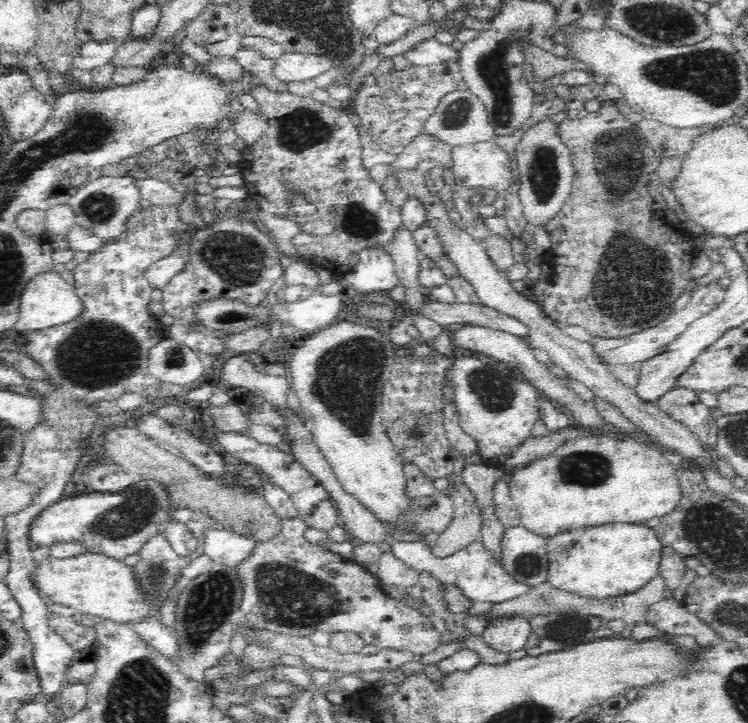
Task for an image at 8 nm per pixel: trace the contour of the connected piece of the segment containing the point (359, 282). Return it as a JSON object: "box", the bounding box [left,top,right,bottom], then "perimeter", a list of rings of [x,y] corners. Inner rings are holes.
{"box":[342,251,399,297],"perimeter":[[[363,251],[359,255],[358,265],[342,278],[348,280],[350,286],[355,287],[355,290],[360,296],[368,297],[368,294],[384,294],[384,292],[392,291],[398,284],[399,280],[396,277],[395,264],[387,251]]]}

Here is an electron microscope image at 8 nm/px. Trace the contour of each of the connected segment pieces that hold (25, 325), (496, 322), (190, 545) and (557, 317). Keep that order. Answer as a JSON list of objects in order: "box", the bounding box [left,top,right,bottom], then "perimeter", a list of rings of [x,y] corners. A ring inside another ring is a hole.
[{"box":[15,269,82,331],"perimeter":[[[51,269],[30,278],[28,284],[22,289],[19,297],[19,319],[15,328],[18,331],[33,331],[58,326],[58,324],[72,320],[80,312],[82,312],[82,303],[76,295],[75,287]]]},{"box":[424,299,527,336],"perimeter":[[[426,299],[424,313],[441,325],[453,327],[463,325],[485,326],[518,336],[526,336],[527,328],[515,318],[502,314],[476,302],[438,302]]]},{"box":[25,480,198,561],"perimeter":[[[139,480],[124,494],[97,491],[96,494],[74,495],[50,504],[30,520],[25,539],[33,548],[48,547],[56,541],[78,543],[88,553],[102,554],[120,561],[136,552],[152,533],[166,529],[166,537],[172,548],[180,556],[190,554],[198,546],[197,538],[183,524],[169,524],[168,510],[170,503],[165,492],[154,482]]]},{"box":[539,82,700,339],"perimeter":[[[592,82],[586,84],[586,86],[570,86],[568,96],[563,98],[563,110],[564,120],[556,124],[555,133],[557,134],[558,140],[560,140],[570,153],[574,180],[571,193],[565,200],[562,208],[541,226],[546,230],[548,238],[550,239],[550,248],[546,250],[542,262],[550,266],[552,272],[550,272],[550,277],[548,279],[549,286],[547,288],[547,294],[539,303],[543,304],[543,311],[552,320],[557,321],[562,326],[577,325],[580,328],[582,327],[590,336],[593,336],[594,339],[626,338],[626,336],[642,332],[642,330],[646,330],[646,328],[654,328],[654,326],[662,324],[662,322],[671,315],[674,303],[680,297],[680,294],[682,294],[682,290],[690,284],[691,263],[697,251],[700,250],[699,243],[696,239],[692,238],[690,234],[684,232],[681,226],[675,223],[672,223],[674,228],[668,228],[666,220],[652,220],[652,214],[654,214],[654,212],[652,212],[652,198],[650,198],[650,192],[646,190],[646,186],[649,186],[648,183],[650,180],[648,176],[657,169],[659,157],[656,156],[651,148],[646,146],[644,135],[636,128],[636,124],[626,119],[623,110],[616,106],[616,101],[608,98],[604,85]],[[590,100],[596,100],[596,102],[600,104],[600,108],[598,108],[596,112],[588,112],[588,110],[586,110],[586,102],[590,102]]]}]

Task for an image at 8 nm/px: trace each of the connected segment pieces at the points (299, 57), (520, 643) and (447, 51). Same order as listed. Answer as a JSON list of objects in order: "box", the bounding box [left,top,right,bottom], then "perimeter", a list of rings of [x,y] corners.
[{"box":[273,53,336,82],"perimeter":[[[284,53],[275,62],[273,74],[283,82],[306,82],[335,66],[336,61],[323,54]]]},{"box":[483,618,530,654],"perimeter":[[[506,618],[492,622],[484,632],[483,640],[490,650],[496,650],[500,654],[512,654],[524,649],[530,635],[526,618]]]},{"box":[403,38,458,67],"perimeter":[[[428,38],[413,42],[410,48],[403,52],[403,56],[411,67],[429,67],[442,61],[458,59],[458,45],[444,45],[434,38]]]}]

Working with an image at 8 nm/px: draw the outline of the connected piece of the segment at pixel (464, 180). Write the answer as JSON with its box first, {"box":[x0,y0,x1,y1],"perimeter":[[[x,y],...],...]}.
{"box":[449,140,513,190],"perimeter":[[[491,140],[452,145],[449,155],[455,188],[481,186],[503,190],[513,177],[506,152]]]}

